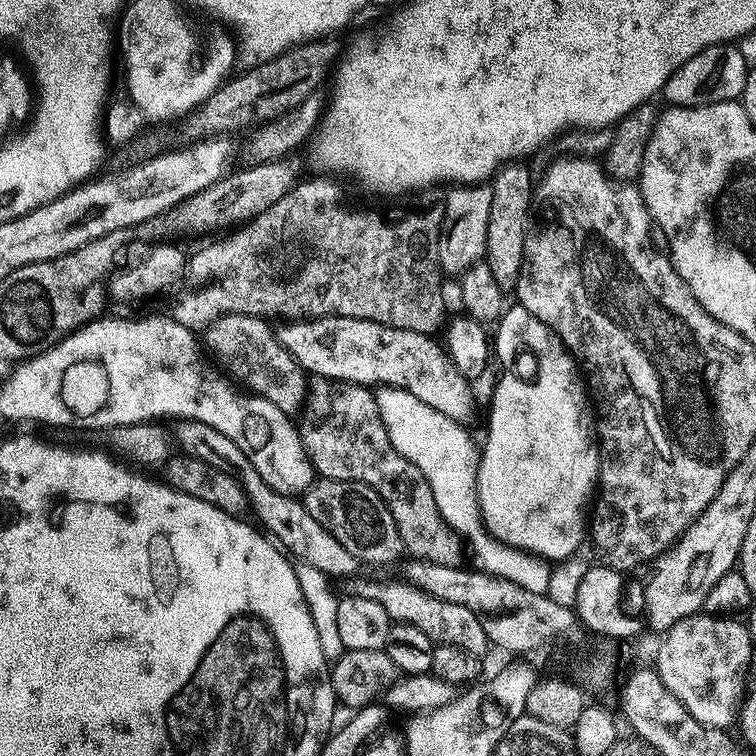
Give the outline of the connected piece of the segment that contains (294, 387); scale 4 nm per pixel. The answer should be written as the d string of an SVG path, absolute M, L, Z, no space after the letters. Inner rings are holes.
M242 313L220 315L202 332L202 344L207 355L237 385L245 384L240 386L249 393L261 396L266 402L278 406L278 410L289 414L301 411L306 394L306 373L296 363L296 359L281 347L273 329L265 319L258 316L244 316Z

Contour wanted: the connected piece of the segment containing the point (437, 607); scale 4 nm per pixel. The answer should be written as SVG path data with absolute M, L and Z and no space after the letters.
M401 582L401 584L370 585L366 588L366 594L372 600L376 600L386 610L386 614L392 621L402 624L413 624L426 634L426 638L432 640L433 645L449 644L458 646L477 658L484 658L490 652L490 645L486 638L486 630L482 630L482 622L470 614L464 606L454 606L452 602L442 602L413 587L412 584Z

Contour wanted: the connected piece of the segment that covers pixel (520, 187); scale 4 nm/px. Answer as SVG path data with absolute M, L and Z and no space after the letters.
M509 162L491 177L493 204L490 206L489 225L486 226L485 252L490 274L505 294L515 293L524 261L524 233L530 223L530 209L534 204L534 176L524 162Z

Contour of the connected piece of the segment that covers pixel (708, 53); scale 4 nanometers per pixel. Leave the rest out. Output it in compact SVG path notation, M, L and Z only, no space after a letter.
M735 43L712 44L706 50L694 54L694 58L690 58L690 62L683 64L677 72L670 74L670 78L664 83L663 99L668 99L667 103L669 105L678 108L697 108L698 106L717 104L718 102L726 102L727 100L739 101L744 95L749 67L748 61L745 60Z

